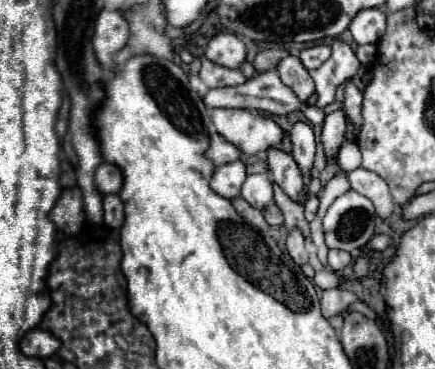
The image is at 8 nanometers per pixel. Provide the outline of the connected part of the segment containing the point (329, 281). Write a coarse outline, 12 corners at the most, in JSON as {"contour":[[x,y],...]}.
{"contour":[[332,270],[316,272],[314,282],[318,288],[338,288],[344,282]]}

